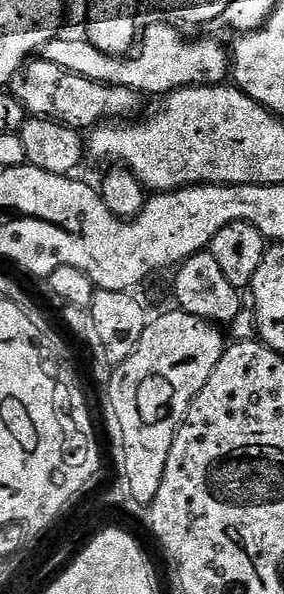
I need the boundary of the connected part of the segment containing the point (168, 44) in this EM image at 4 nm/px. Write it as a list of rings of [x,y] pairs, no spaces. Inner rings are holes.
[[[153,22],[146,30],[144,27],[139,38],[139,49],[136,51],[137,58],[99,52],[99,48],[90,44],[85,36],[61,37],[55,36],[41,47],[40,57],[59,64],[59,68],[67,72],[75,72],[75,76],[83,76],[87,80],[102,82],[108,86],[140,90],[145,96],[164,96],[173,90],[182,90],[184,86],[220,86],[231,70],[231,54],[226,47],[224,50],[213,38],[197,38],[192,42],[165,22]]]

